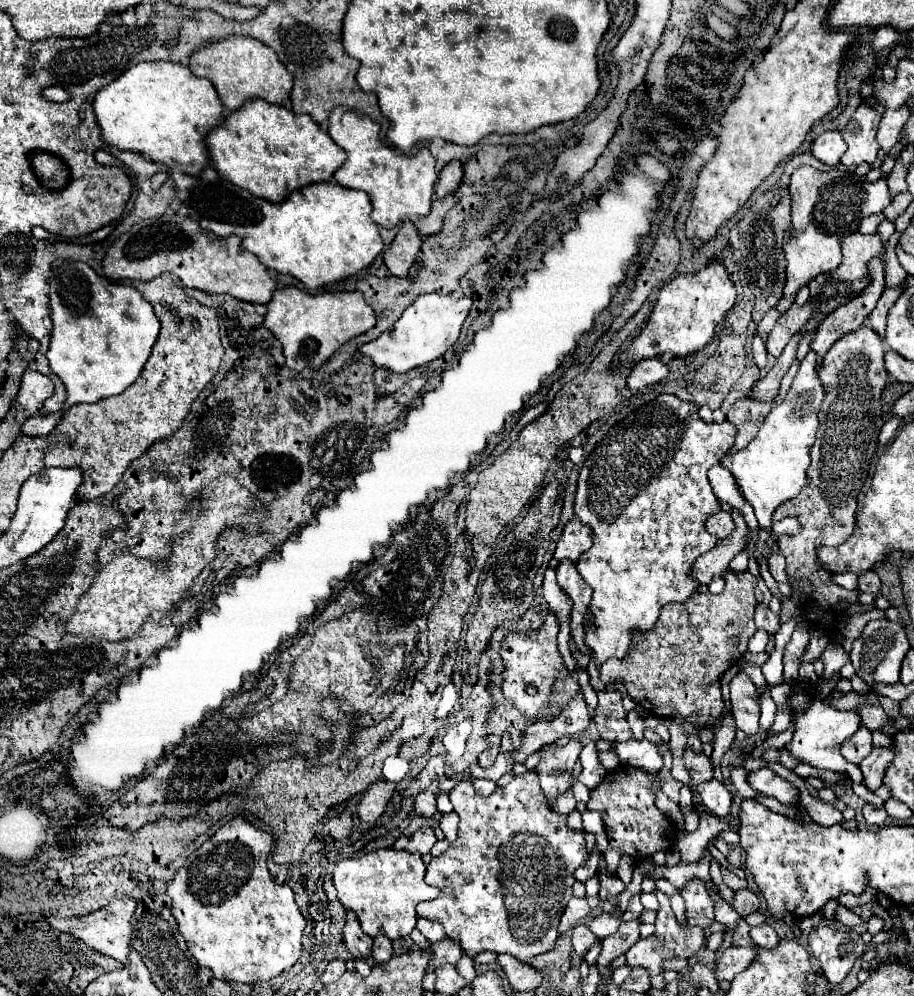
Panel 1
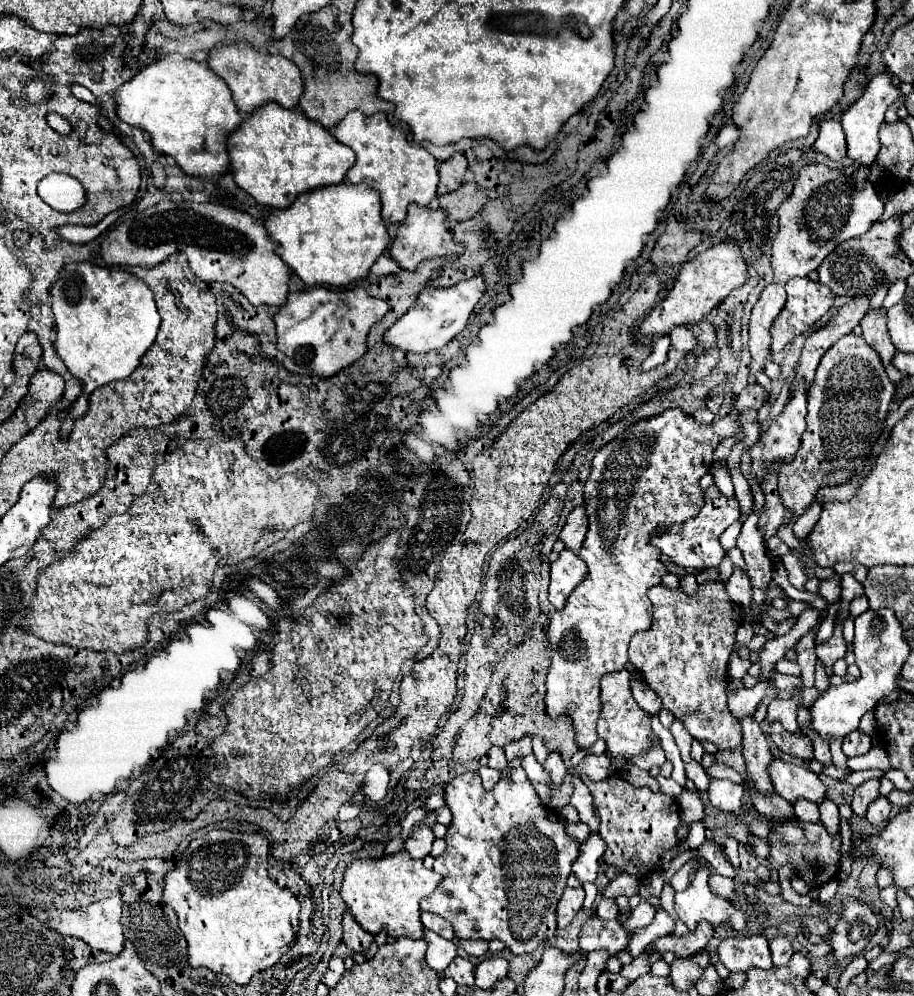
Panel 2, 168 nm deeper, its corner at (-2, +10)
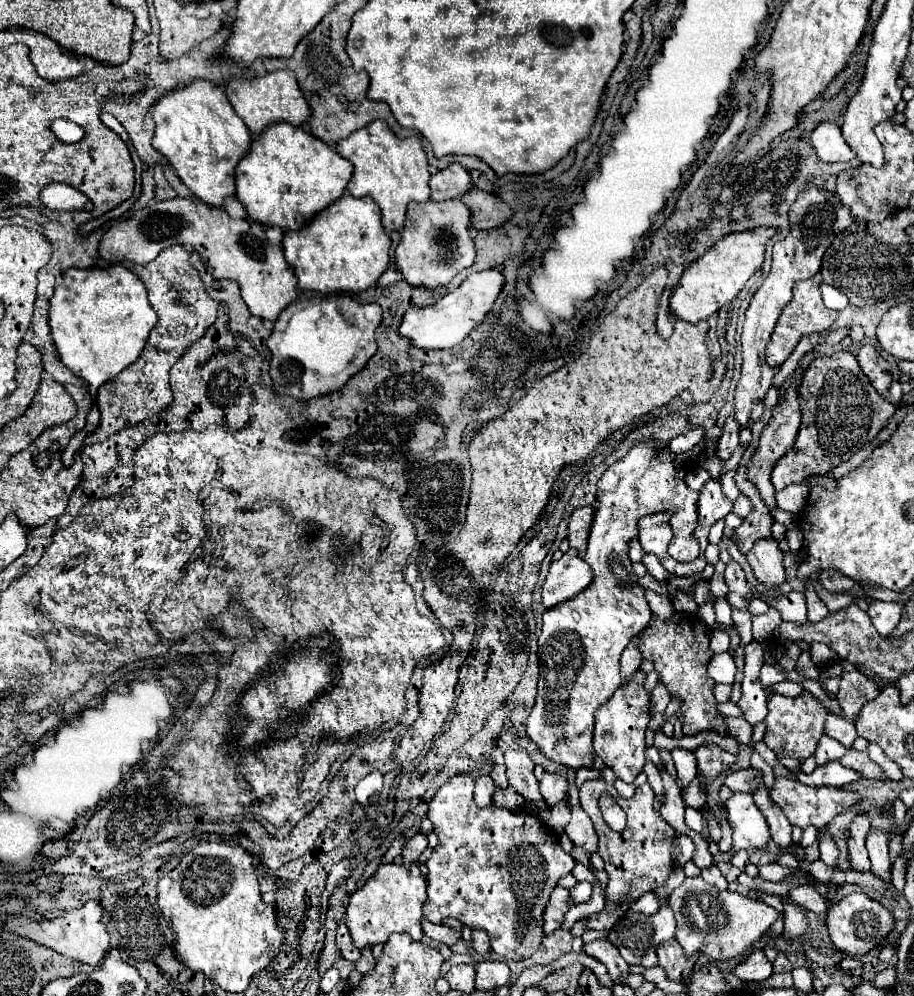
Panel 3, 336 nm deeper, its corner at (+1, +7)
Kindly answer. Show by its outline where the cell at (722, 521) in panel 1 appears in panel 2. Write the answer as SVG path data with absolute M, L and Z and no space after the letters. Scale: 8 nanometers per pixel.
M710 486L704 492L704 508L700 510L700 514L692 520L686 520L682 524L672 524L664 530L664 534L658 534L656 538L650 540L652 546L656 546L662 554L666 554L674 564L682 566L682 568L692 568L692 570L702 570L702 568L718 568L722 558L724 558L724 550L718 542L720 534L740 518L740 506L736 498L726 498L718 486Z

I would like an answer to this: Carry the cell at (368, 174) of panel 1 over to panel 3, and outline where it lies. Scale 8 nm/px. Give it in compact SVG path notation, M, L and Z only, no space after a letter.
M383 119L369 123L365 129L357 129L345 137L345 141L337 143L337 153L353 163L353 177L347 185L347 191L353 197L373 197L373 201L381 207L383 227L385 229L403 229L405 209L411 201L427 201L429 199L429 163L421 149L421 141L417 137L397 137Z

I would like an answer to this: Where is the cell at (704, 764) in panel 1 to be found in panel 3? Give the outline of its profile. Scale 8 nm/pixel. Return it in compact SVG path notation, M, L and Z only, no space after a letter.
M741 769L733 771L725 777L725 785L731 791L741 791L741 793L753 793L761 783L761 771L759 769Z

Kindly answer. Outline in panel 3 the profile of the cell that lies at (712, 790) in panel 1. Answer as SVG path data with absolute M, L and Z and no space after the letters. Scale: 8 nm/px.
M733 793L727 801L725 801L725 809L727 809L727 819L729 825L733 829L733 849L751 849L751 847L763 847L769 839L769 825L765 821L765 817L761 815L761 811L757 809L757 805L753 803L753 797L749 793Z

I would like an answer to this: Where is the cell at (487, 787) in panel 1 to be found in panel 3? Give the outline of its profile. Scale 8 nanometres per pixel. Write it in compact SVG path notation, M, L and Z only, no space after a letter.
M489 775L477 777L477 781L475 781L475 803L479 807L489 805L493 801L493 791L495 791L495 785L493 785L493 779Z

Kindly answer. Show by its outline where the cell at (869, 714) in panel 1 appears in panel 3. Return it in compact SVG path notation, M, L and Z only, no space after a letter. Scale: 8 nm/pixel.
M791 681L775 684L771 689L773 689L773 692L775 693L790 697L799 696L804 691L804 688L800 683L793 683Z

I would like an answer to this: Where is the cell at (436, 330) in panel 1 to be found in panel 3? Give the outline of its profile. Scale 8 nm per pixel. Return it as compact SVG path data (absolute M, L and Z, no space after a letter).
M483 271L483 273L471 273L455 291L441 297L437 303L429 307L411 307L403 315L399 335L407 337L413 347L419 349L449 349L461 343L475 325L479 325L485 315L491 311L505 279L499 271Z

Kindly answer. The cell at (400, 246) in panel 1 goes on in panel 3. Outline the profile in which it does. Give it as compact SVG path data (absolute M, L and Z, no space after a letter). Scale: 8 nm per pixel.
M461 199L409 203L401 241L395 247L395 263L409 285L439 287L447 285L457 273L475 261L475 245L469 235L469 207Z

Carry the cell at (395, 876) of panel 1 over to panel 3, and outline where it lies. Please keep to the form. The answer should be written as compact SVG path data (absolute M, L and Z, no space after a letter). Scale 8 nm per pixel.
M399 863L381 865L379 871L361 889L349 893L345 923L351 931L353 943L363 949L367 945L385 943L391 933L409 933L415 941L421 941L421 907L425 901L427 885L417 863L411 867L403 867Z

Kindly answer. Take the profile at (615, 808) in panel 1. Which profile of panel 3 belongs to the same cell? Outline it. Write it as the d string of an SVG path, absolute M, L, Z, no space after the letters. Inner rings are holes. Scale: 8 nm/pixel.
M603 779L585 781L579 789L581 795L581 807L591 817L595 831L599 835L599 855L605 861L605 871L609 875L609 883L605 889L607 905L601 913L587 917L587 929L611 929L621 915L625 915L627 907L637 901L641 895L655 891L659 885L663 885L669 877L669 871L673 867L671 859L671 845L679 837L679 833L661 817L659 811L653 809L653 789L649 783L639 787L631 799L623 799L611 783L605 783ZM603 793L613 795L613 799L623 807L627 813L627 827L623 833L615 833L603 819L599 809L599 797Z

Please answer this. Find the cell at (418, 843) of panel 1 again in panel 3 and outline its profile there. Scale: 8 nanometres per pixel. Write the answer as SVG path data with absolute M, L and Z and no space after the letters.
M415 833L403 847L403 853L401 853L401 863L405 867L409 867L411 863L417 863L419 861L419 855L427 849L427 835L423 833Z

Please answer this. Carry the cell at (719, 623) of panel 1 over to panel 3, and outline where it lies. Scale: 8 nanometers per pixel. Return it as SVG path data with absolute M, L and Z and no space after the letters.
M673 613L669 619L659 619L653 615L651 623L637 639L637 649L643 659L649 659L653 663L655 673L667 687L669 695L677 695L681 699L681 707L675 715L681 721L685 735L713 731L721 737L727 737L725 715L717 711L717 701L713 695L715 681L707 673L707 665L713 657L709 647L709 633L711 629L695 613Z

